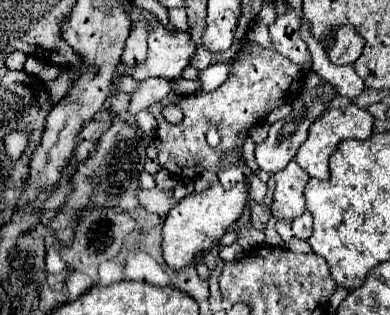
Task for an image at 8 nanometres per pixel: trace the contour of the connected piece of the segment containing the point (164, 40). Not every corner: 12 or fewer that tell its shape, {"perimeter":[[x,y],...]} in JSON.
{"perimeter":[[157,20],[135,80],[177,80],[195,52],[189,34],[167,32]]}

